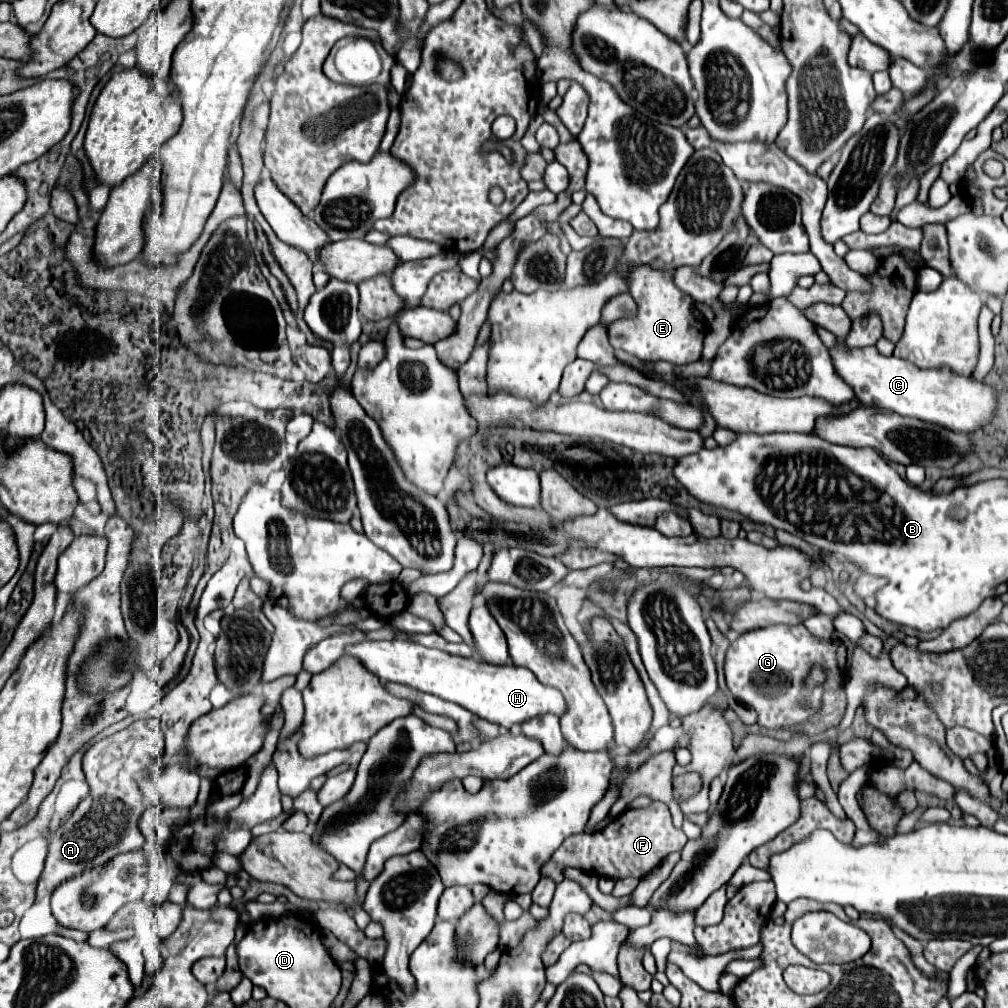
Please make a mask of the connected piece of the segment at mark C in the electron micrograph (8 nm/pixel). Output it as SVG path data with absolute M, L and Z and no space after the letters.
M837 338L837 344L833 348L829 348L835 372L855 390L855 396L859 398L859 402L863 406L873 406L873 408L881 408L881 410L891 410L897 412L901 416L909 416L909 418L919 418L919 420L927 420L933 424L943 424L945 428L951 428L955 432L971 432L977 430L981 426L985 426L993 416L995 416L995 390L983 382L975 382L973 378L967 376L957 376L951 370L943 368L943 370L921 370L915 368L915 364L907 362L907 360L899 360L895 356L883 356L879 354L879 350L875 346L867 346L867 348L847 348L843 344L843 340Z

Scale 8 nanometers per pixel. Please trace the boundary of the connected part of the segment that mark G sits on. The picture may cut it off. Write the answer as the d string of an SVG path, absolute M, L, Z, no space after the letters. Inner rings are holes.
M803 624L799 626L767 626L741 634L731 642L725 656L725 678L731 694L757 712L757 724L763 728L781 728L801 724L811 718L821 706L821 694L825 690L837 690L843 682L841 668L835 660L835 644L815 640ZM813 666L825 670L825 682L813 688L807 686L807 678Z

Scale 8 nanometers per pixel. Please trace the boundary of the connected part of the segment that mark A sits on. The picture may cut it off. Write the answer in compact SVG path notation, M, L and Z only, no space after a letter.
M153 718L137 720L129 728L103 738L85 752L83 770L91 786L91 796L85 798L73 816L53 832L49 840L45 870L37 884L37 900L53 892L53 888L67 878L77 876L91 866L101 866L121 852L143 848L145 838L137 828L137 820L143 814L145 804L135 776L139 776L143 772L143 766L147 766L149 760L161 752L163 734L159 730L159 722Z

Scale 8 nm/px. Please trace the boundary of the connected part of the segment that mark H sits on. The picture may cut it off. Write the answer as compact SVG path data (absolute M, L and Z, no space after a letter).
M383 640L383 642L361 642L349 646L347 654L359 658L367 670L379 676L381 682L399 682L421 692L439 696L441 700L451 700L479 718L491 720L503 728L513 724L523 724L529 718L541 714L565 712L565 700L555 688L543 686L535 674L521 666L495 666L487 662L477 662L475 658L451 656L441 650L431 650L415 642L405 640Z

